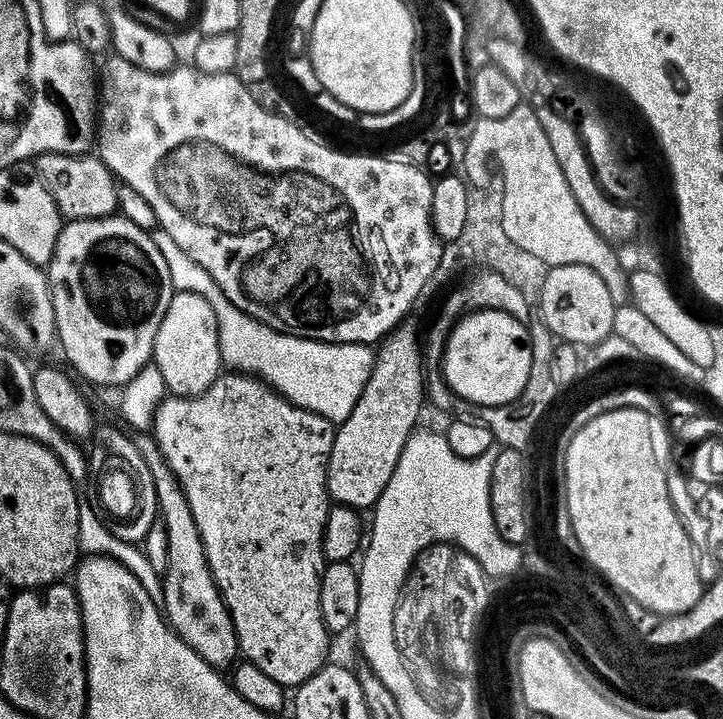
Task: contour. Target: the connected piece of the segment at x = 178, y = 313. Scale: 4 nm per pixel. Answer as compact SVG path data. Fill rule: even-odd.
M173 291L158 334L154 334L151 363L161 371L167 391L173 396L200 396L222 374L218 322L202 294Z

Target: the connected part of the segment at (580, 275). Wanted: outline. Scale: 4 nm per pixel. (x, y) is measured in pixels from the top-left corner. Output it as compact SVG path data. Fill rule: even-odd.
M558 265L549 267L538 311L557 341L575 346L593 346L613 335L616 306L605 282L588 266Z

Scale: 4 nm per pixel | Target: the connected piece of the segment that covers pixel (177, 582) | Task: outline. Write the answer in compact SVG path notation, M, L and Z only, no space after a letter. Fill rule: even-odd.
M133 431L130 437L134 446L140 448L142 459L149 467L156 487L158 516L165 526L168 561L162 575L162 611L168 626L212 668L231 669L240 656L238 634L234 630L234 622L230 618L226 602L214 582L210 562L206 562L206 550L202 546L194 514L190 514L186 494L180 488L180 483L176 481L176 475L170 470L170 466L164 461L164 455L154 443L153 437L147 431Z

